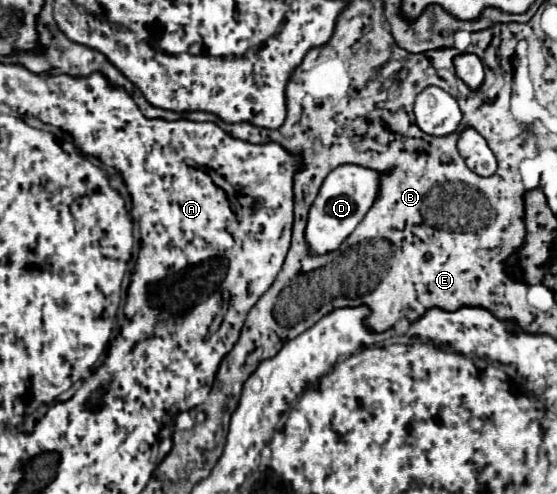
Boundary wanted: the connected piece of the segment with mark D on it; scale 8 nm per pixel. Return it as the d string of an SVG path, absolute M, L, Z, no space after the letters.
M339 165L325 177L317 199L309 207L305 225L305 243L311 255L325 255L329 251L339 249L339 245L353 233L353 229L359 225L359 221L373 205L377 185L379 173L359 165Z

